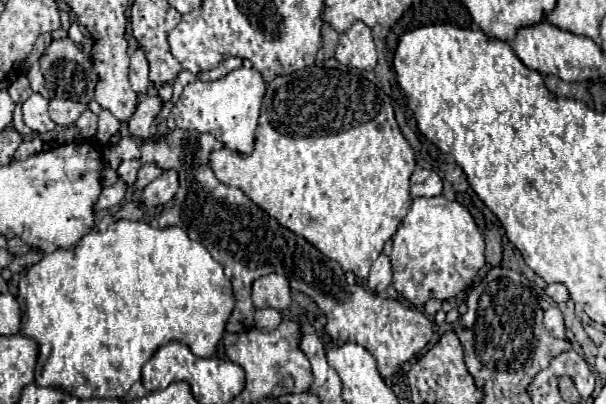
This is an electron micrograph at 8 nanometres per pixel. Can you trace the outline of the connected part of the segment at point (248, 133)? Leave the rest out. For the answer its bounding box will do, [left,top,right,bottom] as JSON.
[168,67,266,155]

